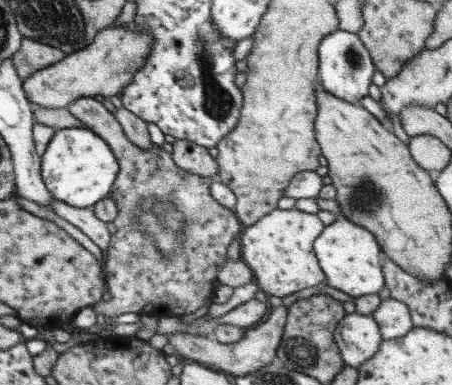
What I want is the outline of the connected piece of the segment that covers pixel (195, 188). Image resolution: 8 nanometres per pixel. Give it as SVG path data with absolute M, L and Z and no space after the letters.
M79 97L75 99L68 107L66 107L68 113L73 115L81 121L89 130L92 130L95 135L98 135L110 149L111 153L114 154L119 170L116 179L113 181L110 193L108 197L115 203L117 207L116 217L113 219L113 223L116 227L116 231L110 236L109 246L104 251L104 257L101 263L101 269L104 274L104 285L105 289L110 293L110 299L108 301L99 300L94 303L91 307L94 312L98 315L103 314L106 318L116 317L123 313L136 313L146 314L146 317L187 317L190 313L194 313L198 307L202 307L204 299L210 297L212 299L213 290L216 285L217 271L224 265L226 257L226 249L230 245L231 241L237 240L241 233L243 225L237 220L232 210L222 207L209 192L210 184L213 178L209 176L198 176L193 173L188 173L179 167L172 161L171 154L163 151L161 147L150 147L148 151L142 151L138 149L136 145L132 145L124 135L122 135L121 127L117 122L117 119L112 113L108 112L104 106L97 100L91 97Z

